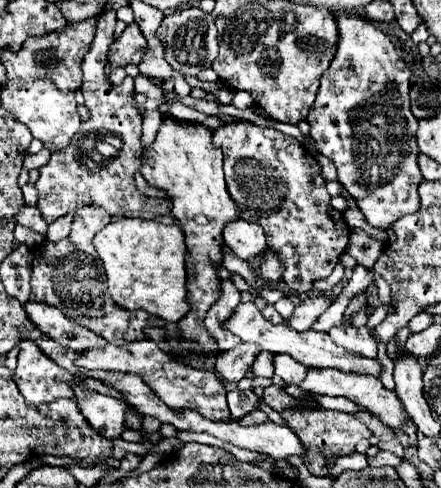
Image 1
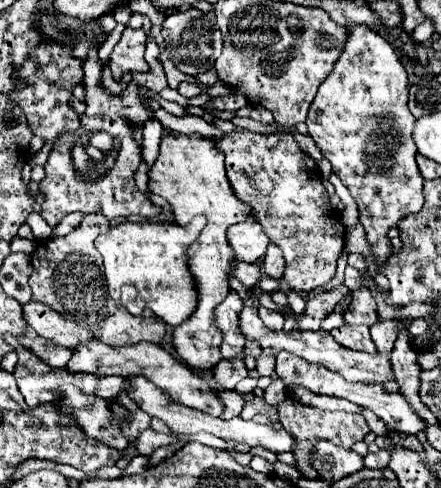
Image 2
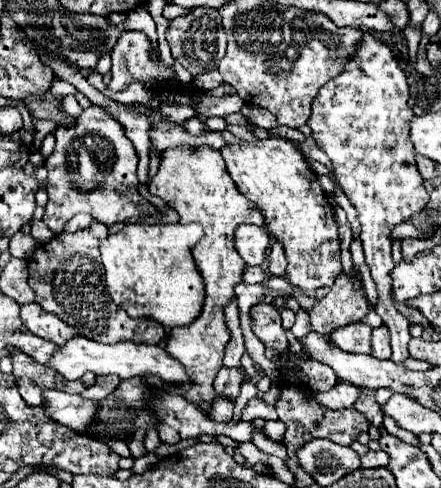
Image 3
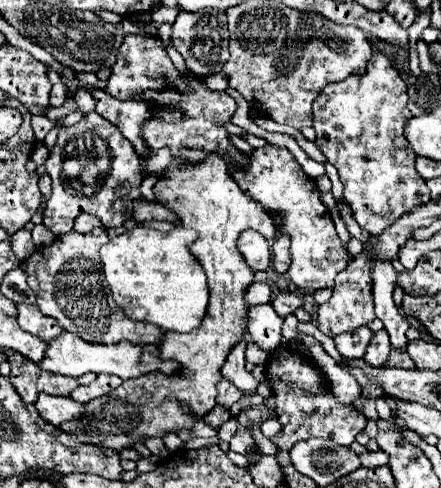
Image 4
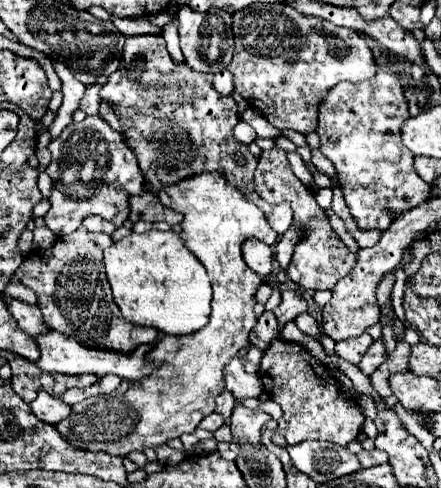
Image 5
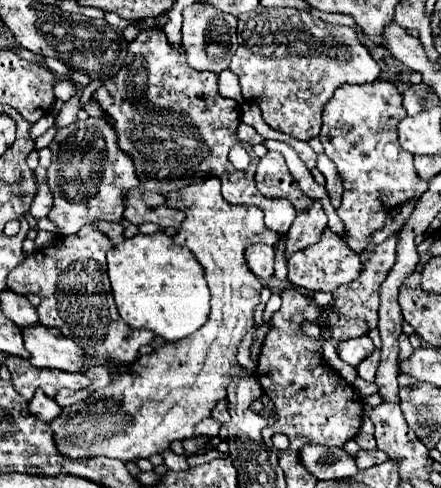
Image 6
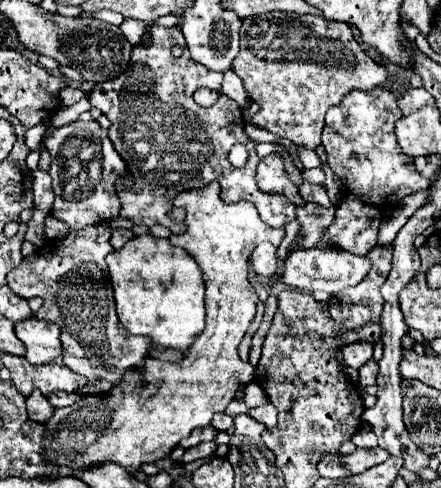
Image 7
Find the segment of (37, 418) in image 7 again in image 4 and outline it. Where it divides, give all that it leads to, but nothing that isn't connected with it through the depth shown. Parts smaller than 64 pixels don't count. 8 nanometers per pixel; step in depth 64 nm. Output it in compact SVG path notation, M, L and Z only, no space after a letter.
M40 394L36 400L36 410L40 414L40 418L44 418L46 422L60 426L62 422L68 422L76 416L80 416L80 408L76 404L70 404L68 396L50 396L50 394Z

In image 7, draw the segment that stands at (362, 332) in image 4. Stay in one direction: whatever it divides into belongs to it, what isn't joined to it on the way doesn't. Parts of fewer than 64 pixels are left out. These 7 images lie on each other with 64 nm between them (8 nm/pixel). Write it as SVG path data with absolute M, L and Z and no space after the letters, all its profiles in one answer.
M354 342L354 344L348 344L342 350L342 358L344 358L344 364L346 366L358 370L368 360L372 360L372 352L374 352L372 344L368 344L368 342Z

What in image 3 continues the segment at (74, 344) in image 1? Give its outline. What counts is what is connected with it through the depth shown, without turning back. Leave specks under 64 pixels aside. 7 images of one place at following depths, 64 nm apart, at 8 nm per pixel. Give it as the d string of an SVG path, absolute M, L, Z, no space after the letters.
M36 302L20 306L20 320L32 334L36 334L44 340L50 340L58 346L66 344L72 336L78 336L76 328L68 326L58 316L54 316L50 312L44 312L40 308L40 304L36 304Z

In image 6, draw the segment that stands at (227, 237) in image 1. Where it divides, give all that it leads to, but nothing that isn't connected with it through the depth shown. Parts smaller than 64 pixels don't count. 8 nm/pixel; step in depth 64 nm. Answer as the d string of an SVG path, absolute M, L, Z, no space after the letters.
M252 244L246 250L246 262L258 278L270 278L274 274L274 246Z

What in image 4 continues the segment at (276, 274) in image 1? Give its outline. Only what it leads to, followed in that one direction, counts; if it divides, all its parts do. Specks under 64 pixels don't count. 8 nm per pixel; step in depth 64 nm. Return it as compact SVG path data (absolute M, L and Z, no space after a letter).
M280 234L280 236L274 240L274 244L272 244L274 268L276 268L276 272L280 272L280 274L286 274L286 270L288 270L288 266L290 266L288 244L290 244L290 240L288 240L288 236L284 236L284 234Z

